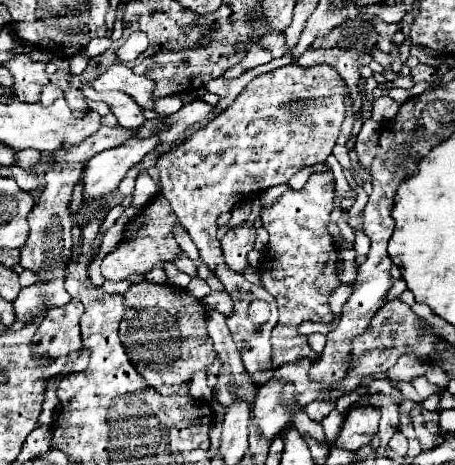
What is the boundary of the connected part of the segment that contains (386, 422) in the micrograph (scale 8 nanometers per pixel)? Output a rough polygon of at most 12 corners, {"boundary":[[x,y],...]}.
{"boundary":[[373,394],[369,404],[381,408],[377,436],[387,446],[397,432],[399,406],[381,394]]}

